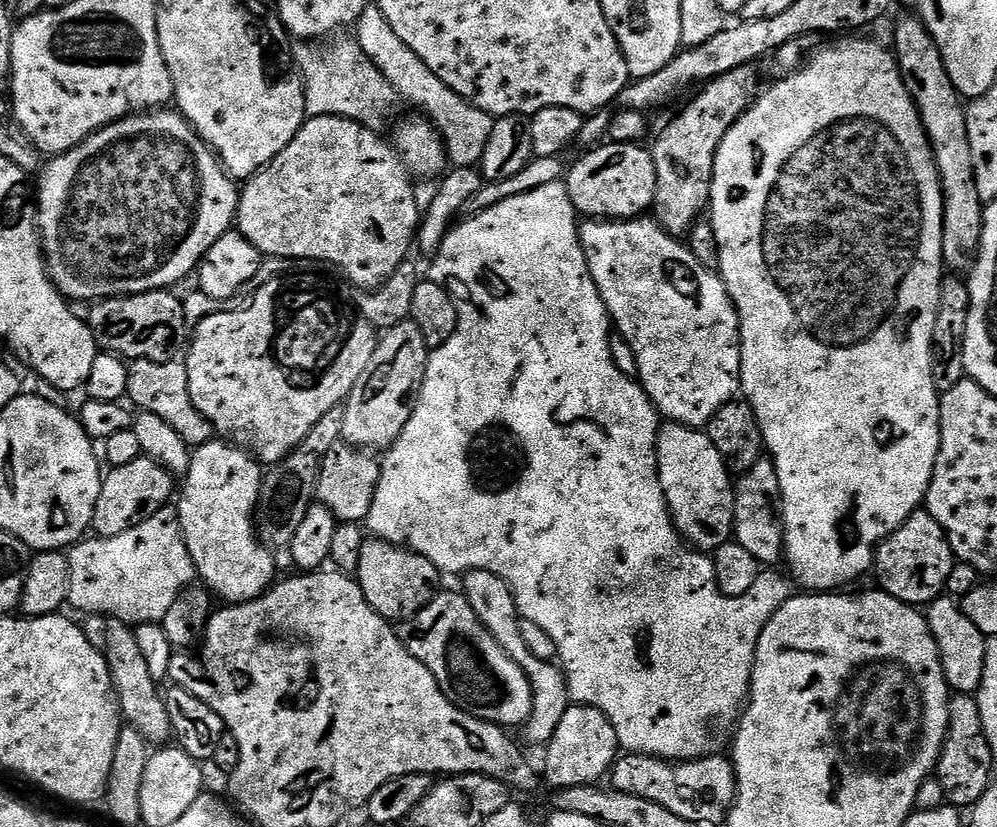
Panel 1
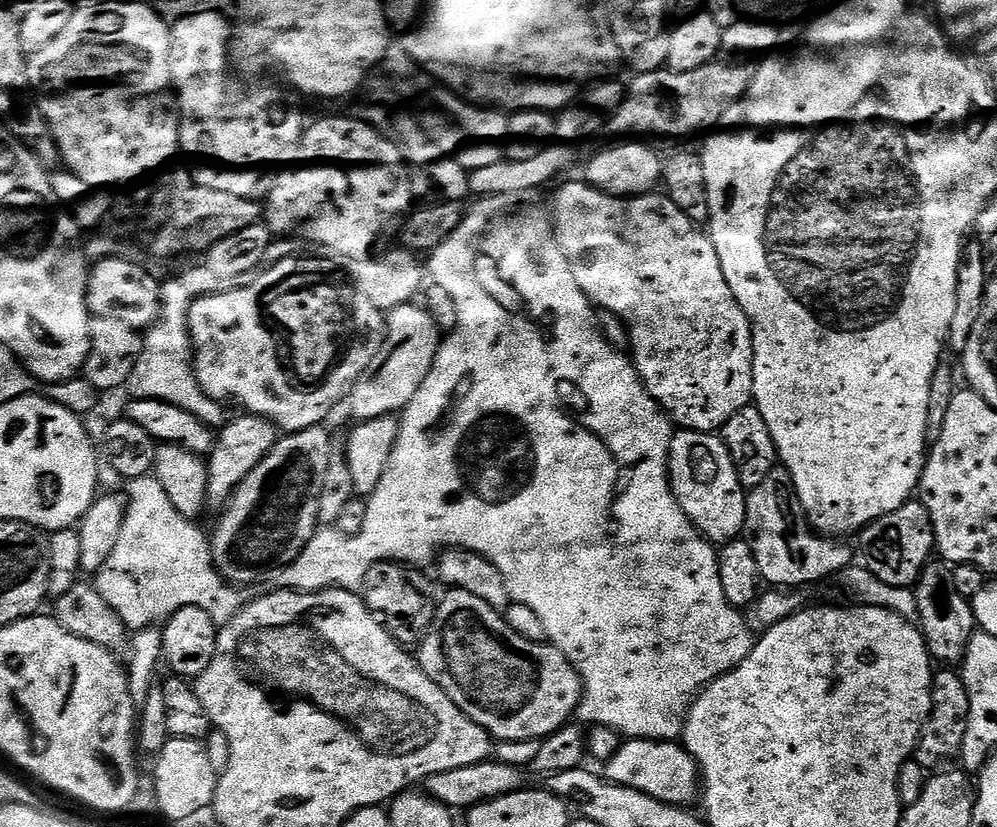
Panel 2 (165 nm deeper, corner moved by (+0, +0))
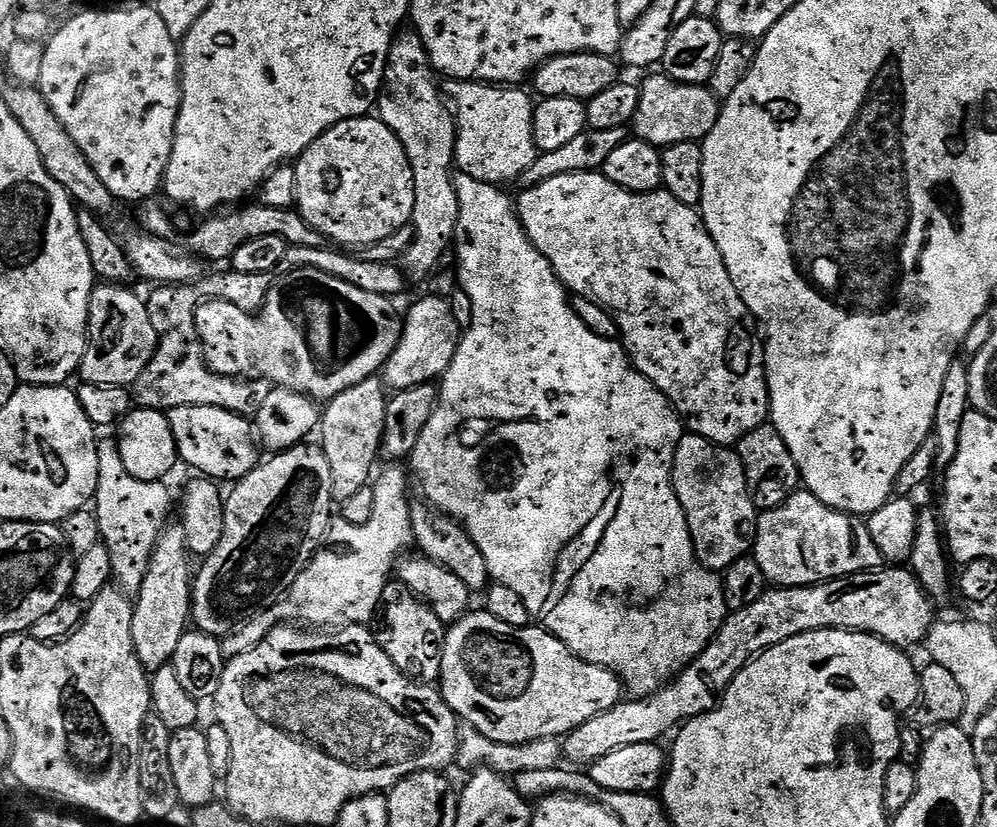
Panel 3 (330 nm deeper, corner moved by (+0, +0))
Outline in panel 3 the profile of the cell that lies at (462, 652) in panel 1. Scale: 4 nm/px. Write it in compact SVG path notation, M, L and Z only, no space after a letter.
M472 610L444 633L438 691L467 727L480 731L492 742L526 744L569 736L582 722L590 722L590 718L620 703L626 689L617 673L574 655L558 637L543 628L506 626L506 622L498 622L486 610Z

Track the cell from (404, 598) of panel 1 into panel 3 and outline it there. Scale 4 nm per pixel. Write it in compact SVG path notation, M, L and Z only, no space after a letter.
M389 582L382 590L378 605L378 625L380 632L375 633L377 642L382 646L386 658L398 666L402 674L420 684L435 685L442 670L442 650L446 625L440 621L438 614L420 597L415 596L407 586L399 582Z

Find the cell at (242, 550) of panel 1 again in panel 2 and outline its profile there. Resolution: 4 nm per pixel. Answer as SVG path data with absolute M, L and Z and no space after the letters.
M240 414L237 420L236 417L229 419L228 423L219 429L218 439L206 457L208 503L213 509L216 507L216 510L220 510L227 505L235 488L268 457L268 451L276 445L277 439L276 425L251 414Z

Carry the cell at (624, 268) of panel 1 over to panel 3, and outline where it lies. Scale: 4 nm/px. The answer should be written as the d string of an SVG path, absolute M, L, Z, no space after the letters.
M603 171L575 172L574 174L558 174L558 178L550 178L550 182L542 182L533 188L525 188L515 201L516 214L534 246L550 262L561 284L569 293L602 306L614 318L620 328L620 336L625 352L632 359L636 369L665 396L676 409L680 419L684 421L687 431L693 436L701 436L715 444L735 446L750 430L761 428L769 419L768 383L764 373L764 341L758 331L758 325L752 311L742 302L738 290L734 290L734 282L730 282L730 274L722 262L722 254L714 242L712 235L706 230L704 218L699 211L671 196L669 192L628 192L622 186L610 182Z

